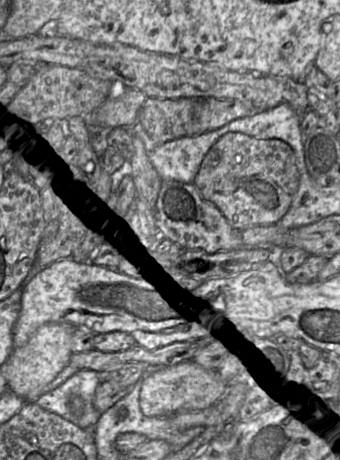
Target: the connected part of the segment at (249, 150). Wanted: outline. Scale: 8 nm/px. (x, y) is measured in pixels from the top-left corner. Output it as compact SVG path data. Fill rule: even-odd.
M240 132L223 135L204 157L193 184L237 230L275 225L289 210L299 186L299 171L292 147L280 139L258 139Z

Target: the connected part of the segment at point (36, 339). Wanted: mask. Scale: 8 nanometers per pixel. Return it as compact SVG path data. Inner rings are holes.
M48 323L40 326L26 344L14 348L6 361L8 389L26 400L35 402L42 389L67 366L72 355L71 341L75 328L66 323Z

